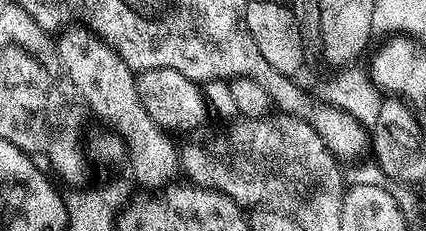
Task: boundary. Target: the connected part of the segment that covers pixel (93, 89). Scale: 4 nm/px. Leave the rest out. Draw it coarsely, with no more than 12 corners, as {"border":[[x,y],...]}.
{"border":[[97,32],[57,36],[61,70],[119,131],[142,189],[180,171],[133,69]]}

